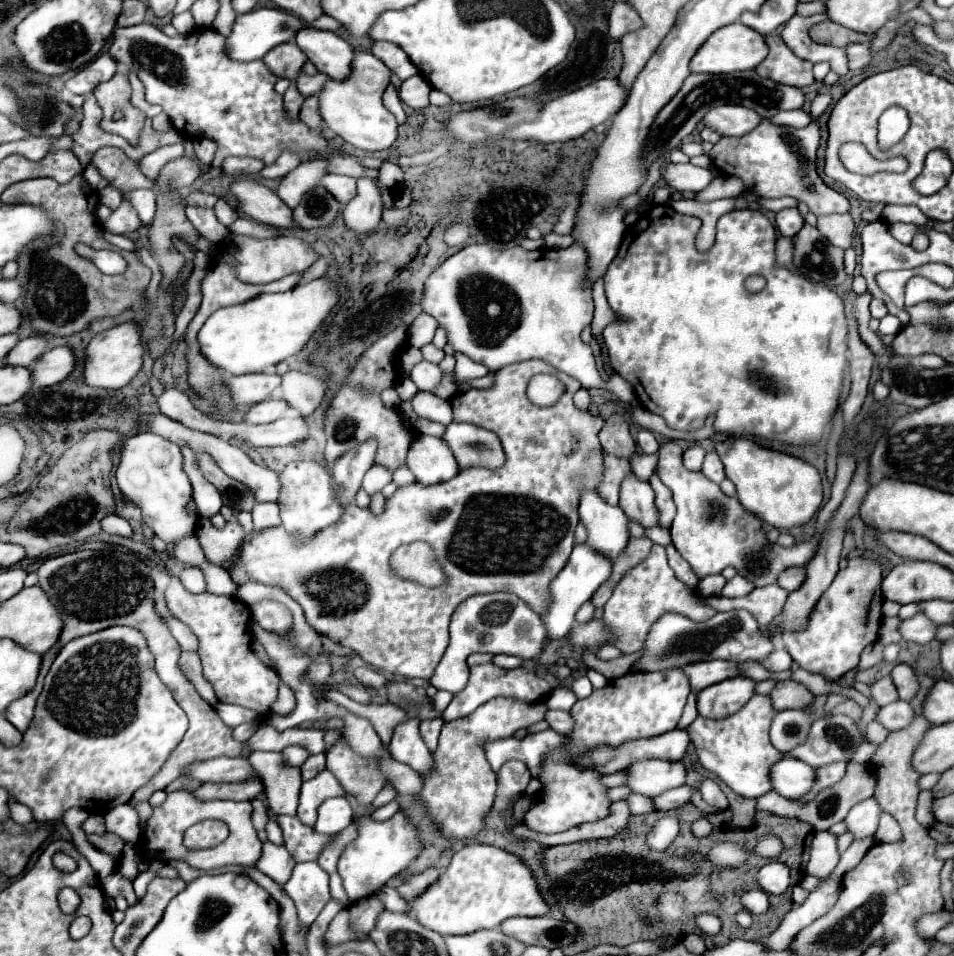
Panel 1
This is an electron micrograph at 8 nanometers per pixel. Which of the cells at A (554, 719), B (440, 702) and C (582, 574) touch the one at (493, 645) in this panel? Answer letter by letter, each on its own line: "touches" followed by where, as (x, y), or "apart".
A: apart
B: touches (446, 690)
C: touches (544, 627)

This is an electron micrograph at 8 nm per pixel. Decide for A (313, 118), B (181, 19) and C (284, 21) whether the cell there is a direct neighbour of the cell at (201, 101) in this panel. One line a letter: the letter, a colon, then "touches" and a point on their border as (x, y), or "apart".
A: touches (309, 126)
B: touches (189, 33)
C: touches (238, 59)

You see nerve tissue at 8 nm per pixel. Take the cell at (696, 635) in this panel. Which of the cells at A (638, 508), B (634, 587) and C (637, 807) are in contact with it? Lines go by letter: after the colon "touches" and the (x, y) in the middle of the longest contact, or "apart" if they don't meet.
A: apart
B: touches (679, 614)
C: apart

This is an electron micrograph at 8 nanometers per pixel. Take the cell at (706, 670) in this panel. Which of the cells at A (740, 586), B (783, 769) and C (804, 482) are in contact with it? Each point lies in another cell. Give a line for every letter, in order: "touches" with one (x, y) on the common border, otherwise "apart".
A: apart
B: apart
C: apart

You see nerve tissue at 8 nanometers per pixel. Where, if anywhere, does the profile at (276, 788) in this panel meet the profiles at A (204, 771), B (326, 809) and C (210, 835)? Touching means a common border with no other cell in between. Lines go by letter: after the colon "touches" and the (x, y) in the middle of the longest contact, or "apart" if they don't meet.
A: touches (254, 767)
B: apart
C: apart

